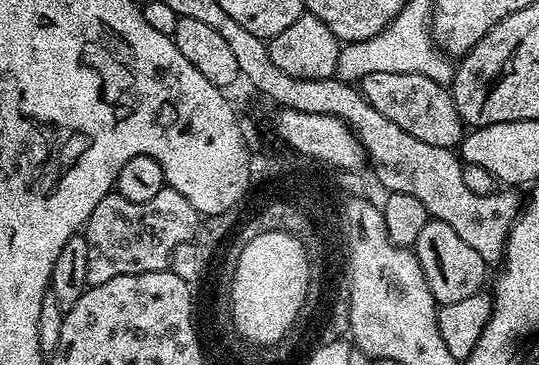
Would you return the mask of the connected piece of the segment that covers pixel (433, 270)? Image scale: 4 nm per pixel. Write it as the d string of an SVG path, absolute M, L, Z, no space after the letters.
M431 218L420 230L420 238L416 238L413 253L418 257L420 268L424 270L424 276L428 282L434 299L439 305L451 304L452 302L461 302L463 298L472 298L472 294L483 291L482 283L486 280L488 265L448 222L440 222Z

